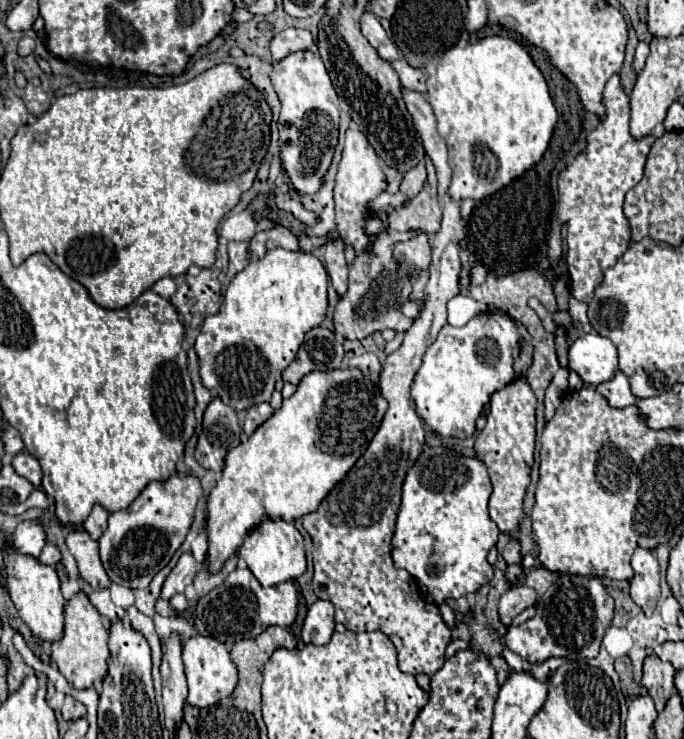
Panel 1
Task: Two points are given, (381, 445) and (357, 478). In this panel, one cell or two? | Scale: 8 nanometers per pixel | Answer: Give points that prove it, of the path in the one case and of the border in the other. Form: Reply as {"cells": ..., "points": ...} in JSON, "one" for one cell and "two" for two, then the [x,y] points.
{"cells":"one","points":[[368,459]]}

